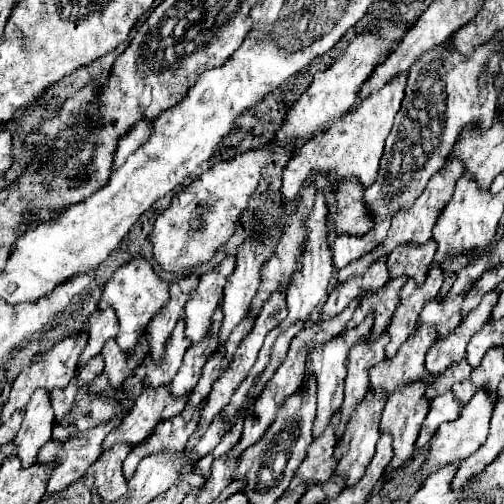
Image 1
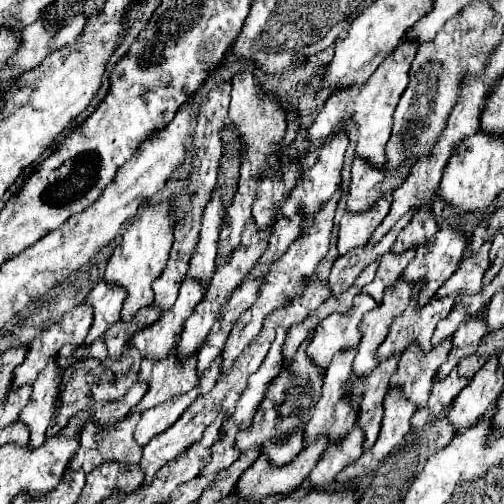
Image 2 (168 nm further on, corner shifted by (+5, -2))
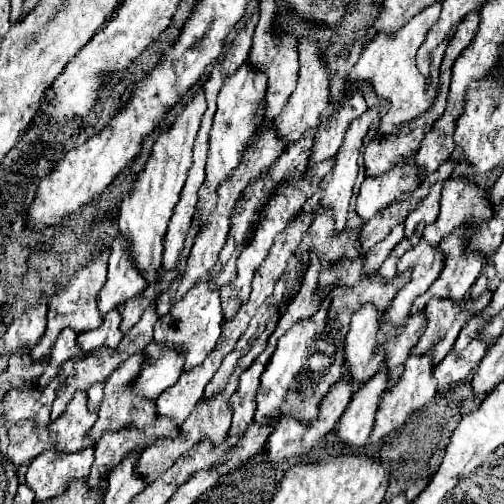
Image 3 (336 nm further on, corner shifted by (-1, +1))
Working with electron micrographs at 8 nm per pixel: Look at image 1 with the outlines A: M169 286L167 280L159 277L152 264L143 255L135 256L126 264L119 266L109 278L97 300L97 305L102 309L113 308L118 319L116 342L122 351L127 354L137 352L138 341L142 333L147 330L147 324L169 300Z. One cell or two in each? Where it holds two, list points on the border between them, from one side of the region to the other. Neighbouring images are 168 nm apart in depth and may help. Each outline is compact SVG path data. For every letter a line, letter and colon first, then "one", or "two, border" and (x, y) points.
A: one

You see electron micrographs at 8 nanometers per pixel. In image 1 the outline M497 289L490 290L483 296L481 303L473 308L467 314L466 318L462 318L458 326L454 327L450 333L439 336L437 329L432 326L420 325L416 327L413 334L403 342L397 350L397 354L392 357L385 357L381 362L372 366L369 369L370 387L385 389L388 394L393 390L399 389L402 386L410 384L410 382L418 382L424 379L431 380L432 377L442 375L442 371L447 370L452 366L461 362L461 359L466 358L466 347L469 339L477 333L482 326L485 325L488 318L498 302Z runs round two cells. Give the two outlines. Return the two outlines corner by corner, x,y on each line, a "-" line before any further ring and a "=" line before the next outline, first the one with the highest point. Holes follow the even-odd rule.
497,289
490,290
483,296
481,303
473,308
466,318
462,318
453,331
436,339
427,352
425,362
426,370
430,372
431,377
442,375
442,371
466,358
466,347
469,339
491,317
498,298
=
420,325
403,342
392,357
385,357
369,369
370,387
385,389
388,394
393,390
424,379
431,380
426,370
426,355
439,335
436,328

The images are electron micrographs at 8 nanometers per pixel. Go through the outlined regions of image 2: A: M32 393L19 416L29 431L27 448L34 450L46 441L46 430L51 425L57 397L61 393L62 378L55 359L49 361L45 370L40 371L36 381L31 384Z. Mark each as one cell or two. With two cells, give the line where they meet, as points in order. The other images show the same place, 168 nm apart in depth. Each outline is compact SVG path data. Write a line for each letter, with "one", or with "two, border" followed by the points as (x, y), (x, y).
A: one

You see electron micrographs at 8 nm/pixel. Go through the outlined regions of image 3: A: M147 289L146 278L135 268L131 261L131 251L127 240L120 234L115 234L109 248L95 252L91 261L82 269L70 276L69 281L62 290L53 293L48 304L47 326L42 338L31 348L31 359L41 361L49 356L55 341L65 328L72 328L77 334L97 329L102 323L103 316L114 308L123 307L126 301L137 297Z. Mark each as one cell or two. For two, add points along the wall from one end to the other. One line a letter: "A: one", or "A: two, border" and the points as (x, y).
A: two, border (109, 248), (110, 251), (106, 262), (106, 279), (96, 295), (97, 309), (102, 316)

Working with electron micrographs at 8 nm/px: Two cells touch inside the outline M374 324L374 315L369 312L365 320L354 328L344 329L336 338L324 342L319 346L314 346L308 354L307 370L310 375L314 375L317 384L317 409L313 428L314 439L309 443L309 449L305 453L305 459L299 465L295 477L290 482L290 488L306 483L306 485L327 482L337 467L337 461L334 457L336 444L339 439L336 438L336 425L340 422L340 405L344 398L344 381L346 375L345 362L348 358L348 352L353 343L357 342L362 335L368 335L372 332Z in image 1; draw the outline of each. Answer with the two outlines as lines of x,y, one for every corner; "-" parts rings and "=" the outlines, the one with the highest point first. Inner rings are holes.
369,312
365,320
354,328
344,329
336,338
324,342
319,346
314,346
308,354
307,370
310,375
314,375
317,384
317,409
316,418
313,428
313,436
322,434
323,429
329,425
329,419
340,409
344,398
344,381
346,375
345,362
348,358
348,352
351,350
353,343
357,342
362,335
368,335
372,332
374,324
374,315
=
340,409
329,419
329,425
326,426
322,434
314,437
309,443
309,449
305,453
305,459
299,465
295,477
290,482
290,488
306,483
306,485
327,482
337,467
337,461
334,457
336,444
339,439
336,438
336,425
340,422

